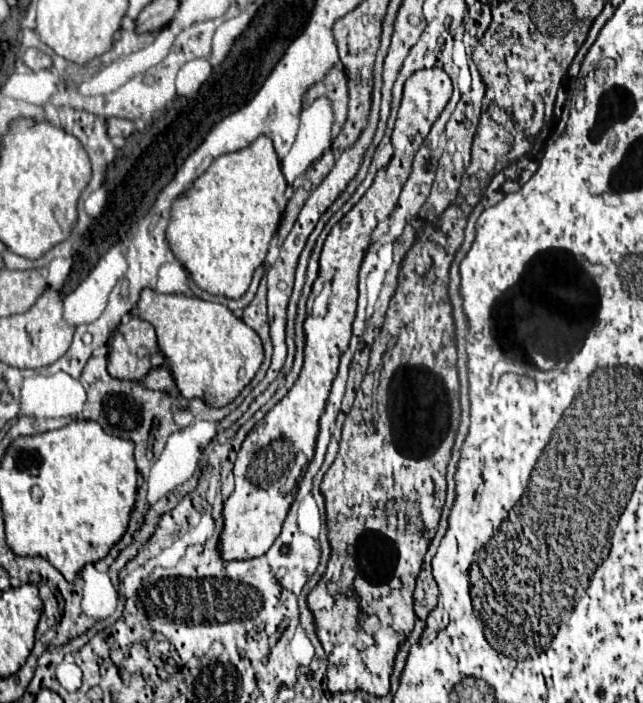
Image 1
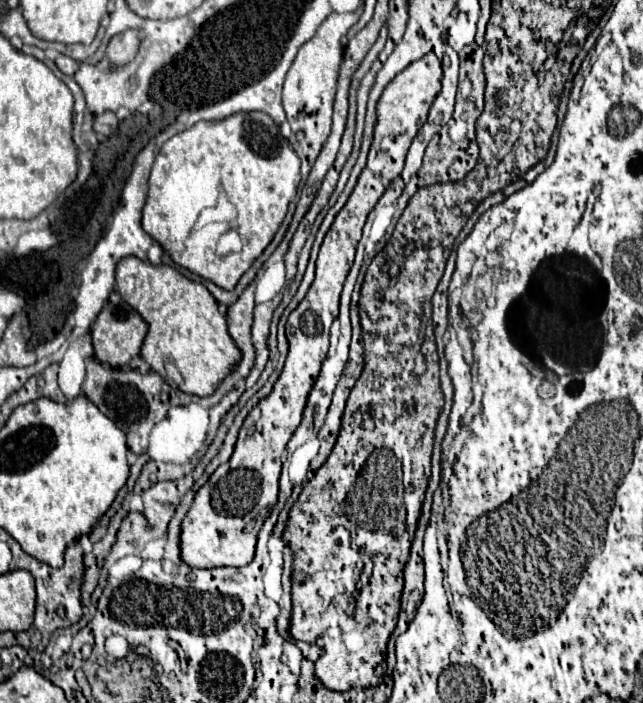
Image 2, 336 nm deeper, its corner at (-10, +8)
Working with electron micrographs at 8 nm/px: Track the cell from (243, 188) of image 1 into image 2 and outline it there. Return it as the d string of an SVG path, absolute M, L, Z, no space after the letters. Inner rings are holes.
M238 112L238 114L232 114L232 116L224 118L224 120L212 120L212 122L202 120L202 122L196 122L194 126L186 128L184 132L178 132L178 134L172 136L168 142L164 142L164 146L160 148L160 152L158 152L154 164L152 164L152 170L150 170L150 178L148 178L148 198L146 198L146 204L144 204L144 208L142 208L142 228L164 248L166 254L170 254L170 258L172 258L178 266L182 266L182 268L186 268L186 270L190 270L190 272L206 278L206 280L212 280L216 286L228 290L228 288L234 288L234 286L236 286L236 280L240 280L240 276L252 266L252 262L254 262L254 260L264 252L264 248L272 242L278 226L282 224L282 220L284 220L284 216L286 216L286 210L288 210L290 200L296 196L298 182L300 182L300 158L296 156L296 152L292 150L292 146L288 144L288 140L280 134L278 126L274 124L274 120L272 120L268 114L264 114L264 112ZM220 182L222 182L222 188L226 188L230 200L232 200L236 206L228 200L228 196L224 196L224 192L220 192L220 200L218 200L218 190L216 190L216 188L220 188ZM236 208L238 208L236 230L238 230L240 238L242 238L244 248L242 248L240 254L230 254L230 256L220 258L220 256L216 256L216 248L220 238L233 226L233 222L236 220Z

